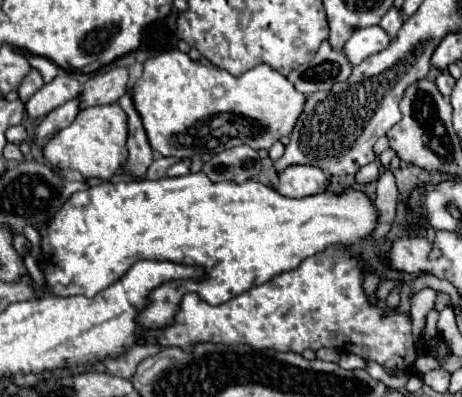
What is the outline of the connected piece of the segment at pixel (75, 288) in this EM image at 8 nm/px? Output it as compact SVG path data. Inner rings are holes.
M188 173L188 175L182 175L182 177L162 177L158 181L120 181L120 183L104 183L104 185L96 185L96 187L90 187L86 191L78 191L74 193L66 203L64 207L54 215L54 219L42 229L42 257L40 257L40 269L46 277L46 283L50 287L50 293L52 295L86 295L86 297L94 297L96 293L100 293L102 289L106 289L108 285L112 285L114 281L118 281L136 261L140 259L156 259L156 261L174 261L174 263L182 263L182 265L202 265L206 275L202 281L172 281L172 283L166 283L166 285L160 285L160 289L154 289L154 293L150 295L150 307L146 307L138 321L140 325L144 327L164 327L168 323L172 323L174 319L174 313L178 311L178 303L182 299L182 295L186 291L194 291L198 293L206 303L210 305L222 305L226 301L230 301L234 295L240 295L244 291L248 291L250 287L258 287L270 279L274 279L274 275L280 275L282 271L294 271L294 267L298 267L298 263L302 263L302 259L308 259L310 255L316 255L316 253L322 253L326 247L330 245L354 245L354 243L360 243L364 241L378 225L378 209L374 205L374 201L370 199L370 195L358 191L358 189L352 189L348 187L346 191L340 191L340 193L334 193L334 191L322 191L322 193L316 193L316 195L308 195L308 197L302 197L302 199L290 199L290 197L284 197L280 195L276 189L268 187L268 185L262 185L258 183L256 179L248 179L246 183L238 185L238 183L230 183L230 181L222 181L222 183L214 183L208 179L206 173Z

